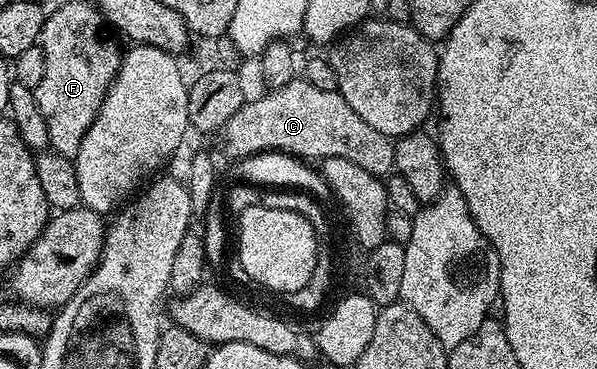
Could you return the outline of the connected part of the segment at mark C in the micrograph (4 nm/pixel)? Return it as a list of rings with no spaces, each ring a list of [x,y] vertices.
[[[296,77],[289,85],[266,92],[260,99],[244,102],[225,126],[227,147],[235,157],[262,151],[281,151],[304,161],[322,161],[329,157],[345,157],[369,173],[386,177],[395,171],[395,144],[385,133],[372,129],[341,97],[338,91],[316,89],[309,81]]]

